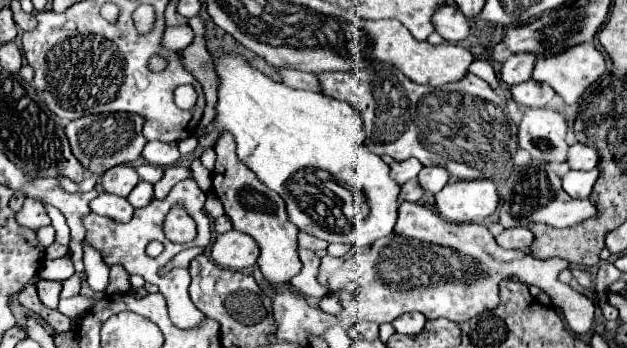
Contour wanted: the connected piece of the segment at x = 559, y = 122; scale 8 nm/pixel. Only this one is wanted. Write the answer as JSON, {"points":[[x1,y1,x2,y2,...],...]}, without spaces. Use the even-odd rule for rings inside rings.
{"points":[[526,109,518,125,518,147,534,159,564,163,568,157,566,143,568,123,562,113,552,109]]}

